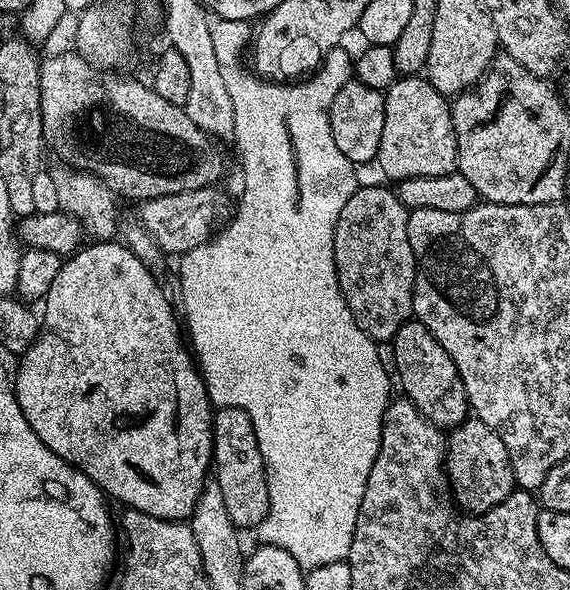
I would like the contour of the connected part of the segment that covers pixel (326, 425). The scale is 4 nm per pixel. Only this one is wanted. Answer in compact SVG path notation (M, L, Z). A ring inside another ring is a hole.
M219 17L210 20L209 30L211 43L215 47L215 59L219 59L219 71L223 71L223 83L227 83L227 95L231 95L231 108L235 110L235 127L231 141L232 144L237 144L237 153L241 156L241 173L245 178L241 181L241 218L231 222L221 234L218 232L201 248L193 249L180 258L181 305L185 308L183 325L187 330L191 352L198 369L201 370L201 378L205 380L210 402L217 407L239 407L247 411L255 427L255 439L263 455L269 488L269 510L263 523L257 526L256 536L261 536L260 540L264 544L283 547L283 551L287 551L298 561L302 570L308 571L348 558L351 539L355 535L355 523L359 519L359 507L363 503L363 491L367 487L367 475L371 475L375 455L379 455L383 415L391 400L389 392L395 389L391 374L383 371L383 363L379 363L377 342L362 331L359 323L355 323L355 315L351 315L351 307L347 307L343 299L341 289L337 286L333 259L333 236L337 216L343 203L347 203L347 199L351 199L351 195L359 187L359 180L357 181L356 175L353 174L356 173L355 167L345 158L343 151L335 147L335 135L329 133L329 108L339 87L343 87L354 76L355 61L352 56L348 57L344 53L344 48L338 47L332 49L324 61L304 79L292 83L266 81L247 69L245 73L244 67L241 66L241 52L244 49L246 52L251 41L250 22L228 21Z

